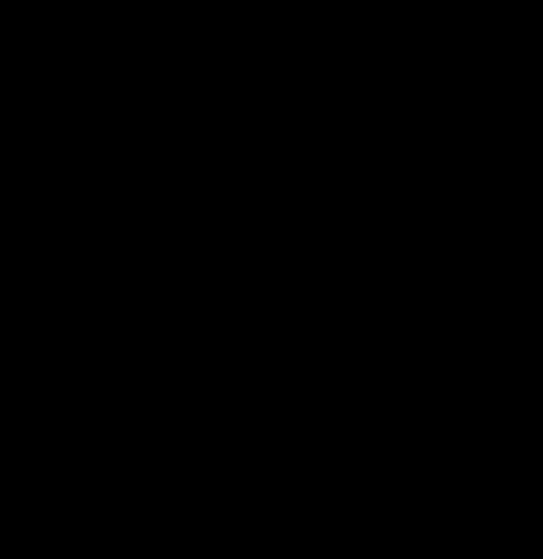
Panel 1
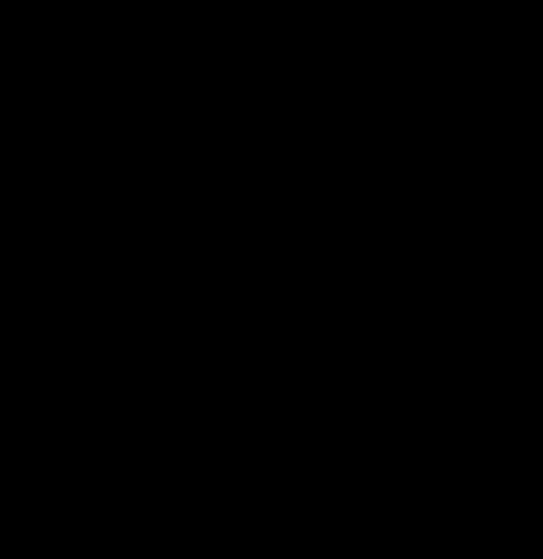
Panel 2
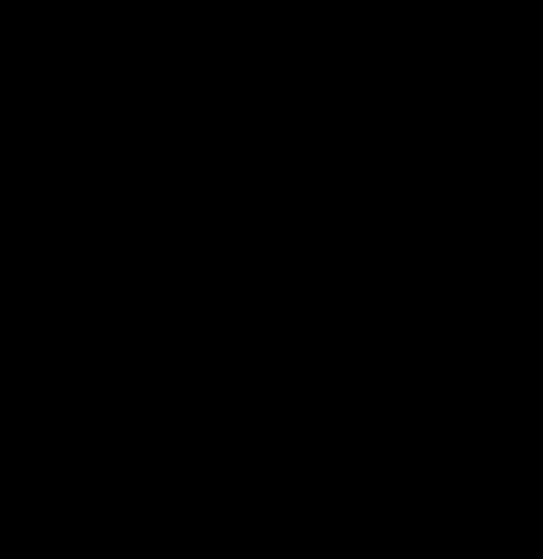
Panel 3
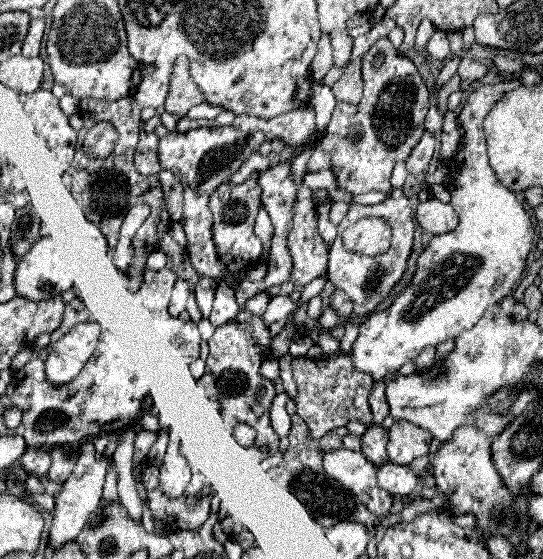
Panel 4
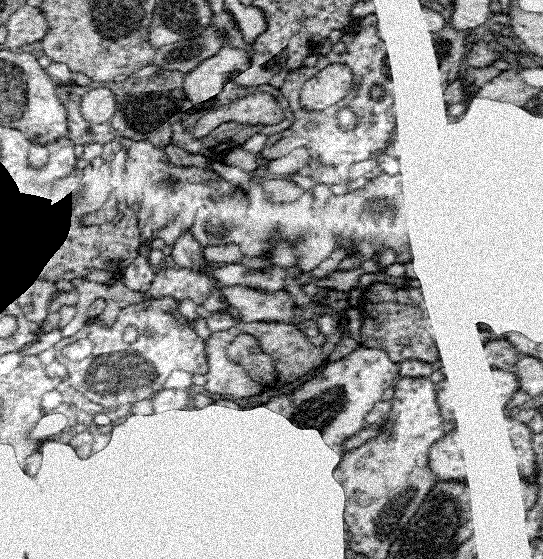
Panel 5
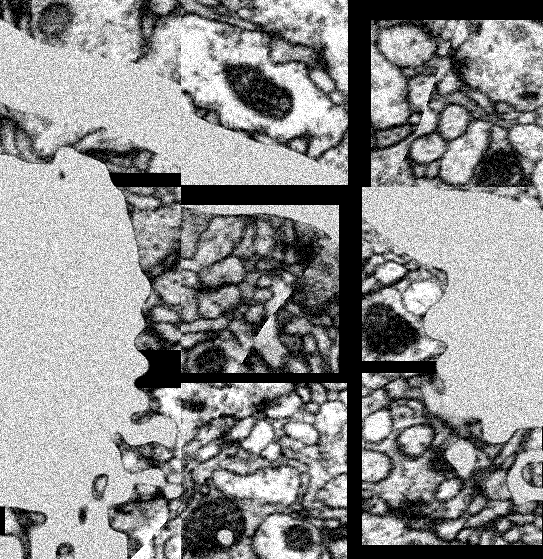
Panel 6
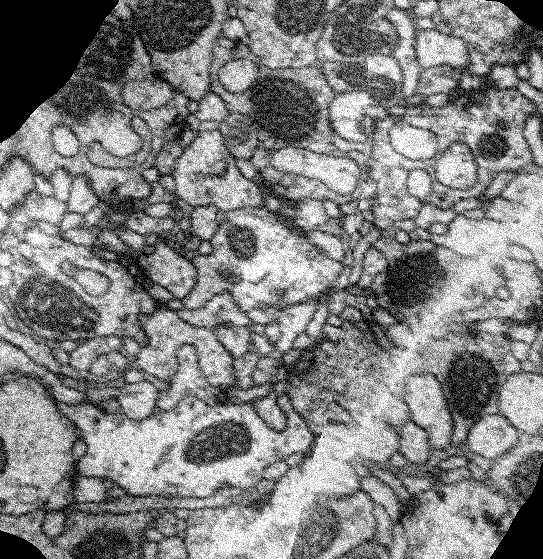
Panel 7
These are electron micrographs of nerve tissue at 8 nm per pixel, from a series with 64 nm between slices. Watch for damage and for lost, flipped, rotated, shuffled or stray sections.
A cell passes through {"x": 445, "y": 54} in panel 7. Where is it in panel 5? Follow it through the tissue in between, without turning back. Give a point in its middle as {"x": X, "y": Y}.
{"x": 251, "y": 21}

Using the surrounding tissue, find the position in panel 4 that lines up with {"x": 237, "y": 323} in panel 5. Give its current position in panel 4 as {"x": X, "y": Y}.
{"x": 333, "y": 229}

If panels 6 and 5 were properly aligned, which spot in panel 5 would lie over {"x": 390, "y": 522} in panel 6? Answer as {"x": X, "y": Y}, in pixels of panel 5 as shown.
{"x": 333, "y": 20}

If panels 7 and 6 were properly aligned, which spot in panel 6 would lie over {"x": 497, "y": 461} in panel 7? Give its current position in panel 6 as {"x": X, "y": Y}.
{"x": 541, "y": 123}

